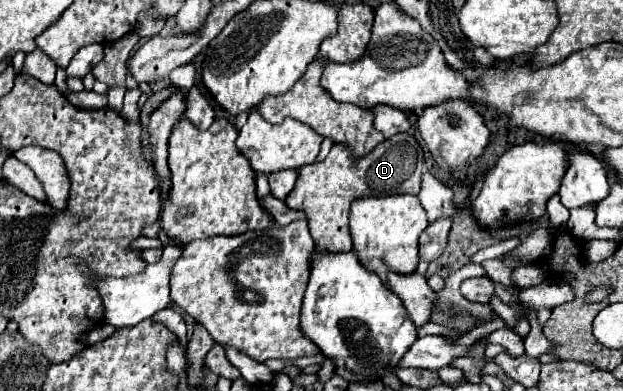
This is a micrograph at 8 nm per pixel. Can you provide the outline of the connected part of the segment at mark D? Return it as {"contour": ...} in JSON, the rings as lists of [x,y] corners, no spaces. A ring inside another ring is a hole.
{"contour":[[[396,133],[390,139],[376,145],[366,157],[352,157],[344,143],[332,145],[328,157],[320,163],[310,163],[298,169],[298,181],[292,193],[286,197],[286,205],[302,209],[308,215],[308,227],[318,249],[350,251],[350,203],[358,197],[382,197],[396,193],[414,193],[422,189],[424,149],[412,133]]]}

